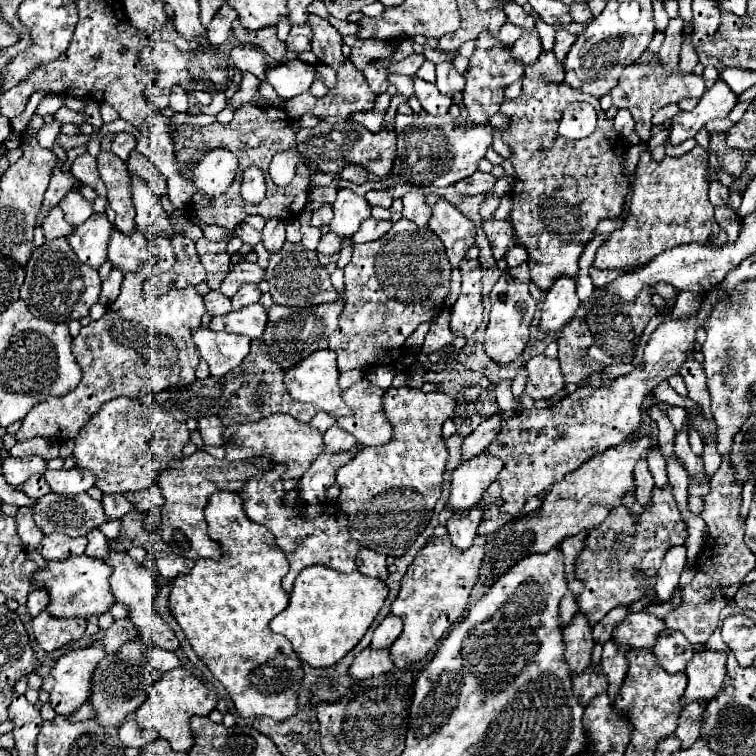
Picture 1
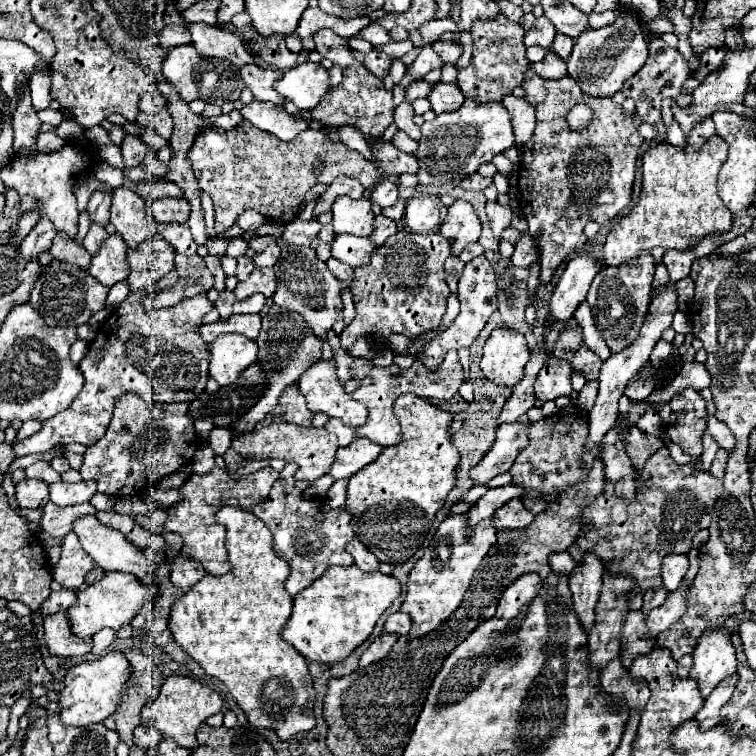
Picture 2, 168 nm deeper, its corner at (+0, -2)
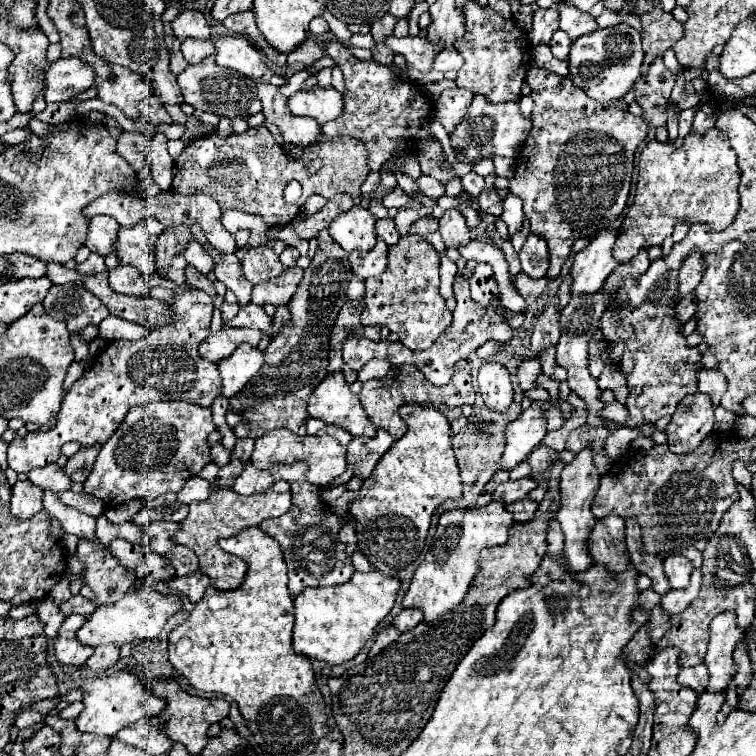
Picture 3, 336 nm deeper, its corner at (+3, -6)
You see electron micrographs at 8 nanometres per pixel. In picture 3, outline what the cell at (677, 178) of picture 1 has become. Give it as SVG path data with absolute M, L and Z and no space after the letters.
M711 128L705 138L689 134L677 148L669 142L647 142L639 156L637 194L621 222L613 258L625 264L641 250L661 246L663 240L671 236L677 222L701 222L709 232L725 230L739 210L737 186L737 156L727 136L717 128Z

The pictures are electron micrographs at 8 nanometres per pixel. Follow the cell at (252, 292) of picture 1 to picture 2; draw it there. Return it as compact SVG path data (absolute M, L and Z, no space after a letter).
M256 294L256 296L248 298L248 300L236 302L236 304L234 304L234 314L248 314L248 312L256 312L256 314L258 314L258 312L262 310L264 302L266 302L266 298L260 296L260 294Z

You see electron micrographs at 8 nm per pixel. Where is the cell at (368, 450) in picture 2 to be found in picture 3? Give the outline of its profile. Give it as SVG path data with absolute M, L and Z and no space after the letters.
M377 430L373 438L355 436L347 444L347 464L353 466L355 476L361 476L365 480L373 472L377 460L391 448L393 442L395 438L385 430Z

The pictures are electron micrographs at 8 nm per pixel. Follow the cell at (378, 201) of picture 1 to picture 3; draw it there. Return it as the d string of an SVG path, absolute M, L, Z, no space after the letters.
M395 186L391 192L387 192L385 196L383 196L383 206L385 208L403 208L403 206L407 206L409 204L409 196L399 188L399 186Z

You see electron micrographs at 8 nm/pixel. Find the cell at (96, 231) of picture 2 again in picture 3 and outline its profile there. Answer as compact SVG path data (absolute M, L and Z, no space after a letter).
M95 252L89 254L89 258L77 266L77 272L81 274L97 274L97 272L105 272L105 262L103 262L103 256L97 256Z

